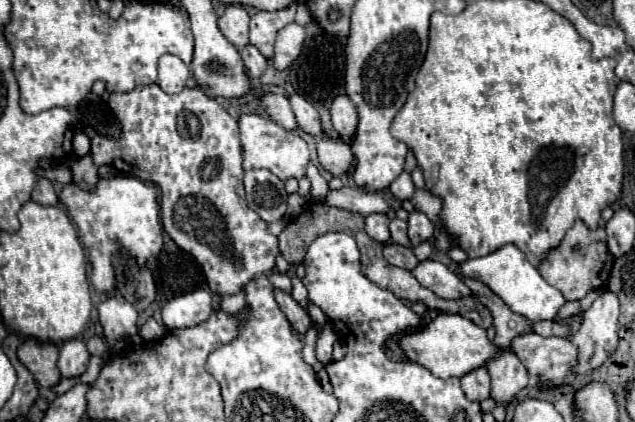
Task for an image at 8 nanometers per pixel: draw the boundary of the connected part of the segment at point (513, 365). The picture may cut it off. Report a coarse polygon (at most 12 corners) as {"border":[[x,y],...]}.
{"border":[[512,352],[490,360],[490,398],[510,404],[528,386],[528,372]]}

